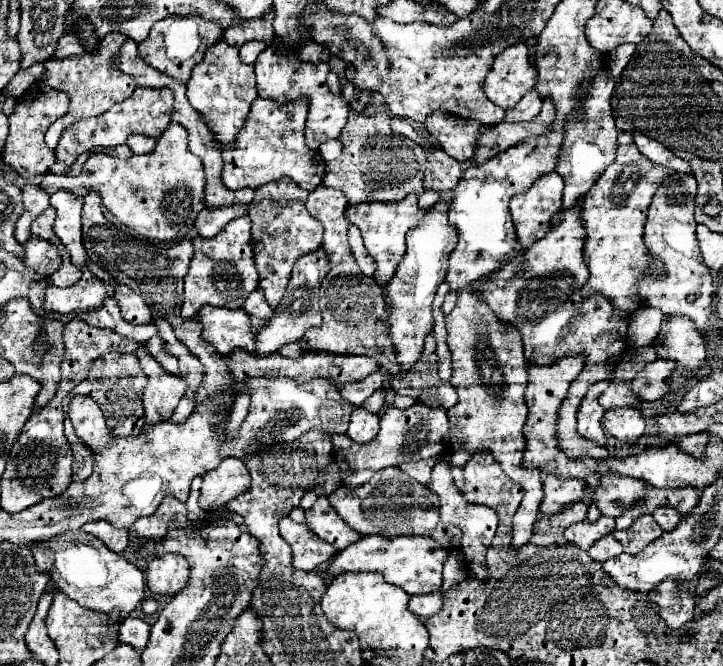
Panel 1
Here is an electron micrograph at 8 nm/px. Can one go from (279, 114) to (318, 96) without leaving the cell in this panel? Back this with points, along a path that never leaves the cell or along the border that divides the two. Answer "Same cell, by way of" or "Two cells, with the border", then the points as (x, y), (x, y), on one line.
Two cells, with the border (258, 96), (284, 104), (306, 98), (309, 102), (309, 110), (304, 130), (305, 143), (309, 146), (309, 149), (318, 152)

